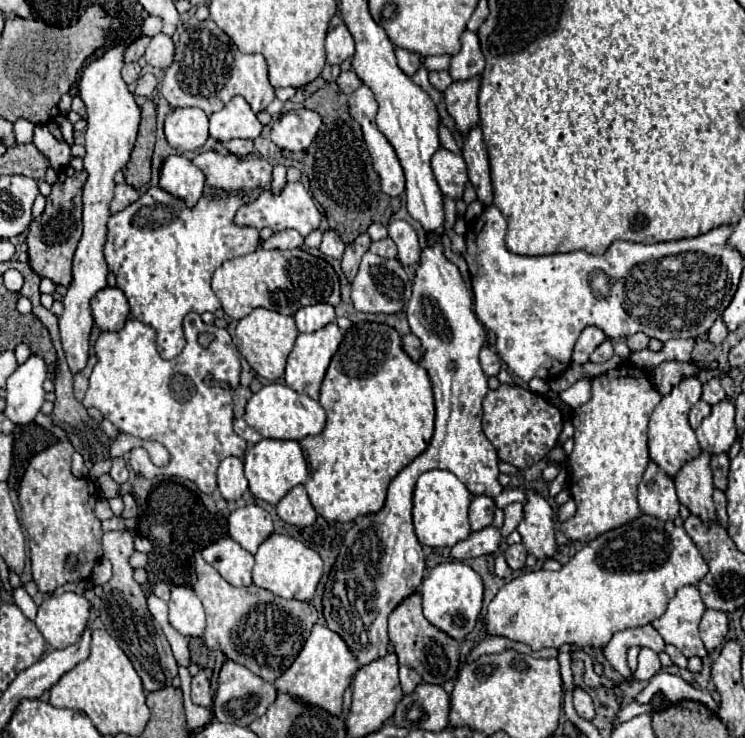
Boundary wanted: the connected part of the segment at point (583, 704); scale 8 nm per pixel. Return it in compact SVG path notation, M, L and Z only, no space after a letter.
M574 688L574 710L578 712L580 718L586 718L586 720L594 718L592 698L582 688Z

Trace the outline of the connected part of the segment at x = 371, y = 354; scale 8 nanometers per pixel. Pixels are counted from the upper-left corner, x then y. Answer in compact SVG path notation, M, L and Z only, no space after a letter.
M360 322L344 332L318 402L328 416L326 428L300 442L310 472L306 492L314 510L336 522L378 512L390 480L420 456L432 438L434 396L428 372L404 352L402 336L392 326Z

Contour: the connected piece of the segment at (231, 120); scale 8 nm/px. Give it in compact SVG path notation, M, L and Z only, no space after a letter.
M234 96L222 110L208 116L210 136L228 142L234 138L254 140L262 132L262 124L242 96Z

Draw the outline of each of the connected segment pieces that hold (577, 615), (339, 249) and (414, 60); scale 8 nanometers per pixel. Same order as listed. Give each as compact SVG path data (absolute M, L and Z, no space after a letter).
M654 516L640 518L610 530L578 550L568 564L556 572L534 570L526 572L498 590L484 616L486 632L490 636L504 636L528 644L534 652L542 648L560 648L562 644L576 644L580 648L602 648L618 630L638 628L660 618L674 594L688 584L698 584L708 572L708 564L688 538L686 530L674 522L662 522Z
M334 230L324 232L322 234L320 252L326 254L326 256L332 256L332 258L342 258L342 254L344 254L344 242L342 242L342 238Z
M394 48L394 52L396 52L398 66L400 66L408 76L412 76L412 74L420 68L420 60L418 60L418 54L416 54L416 52L410 52L410 50L404 50L404 48Z

